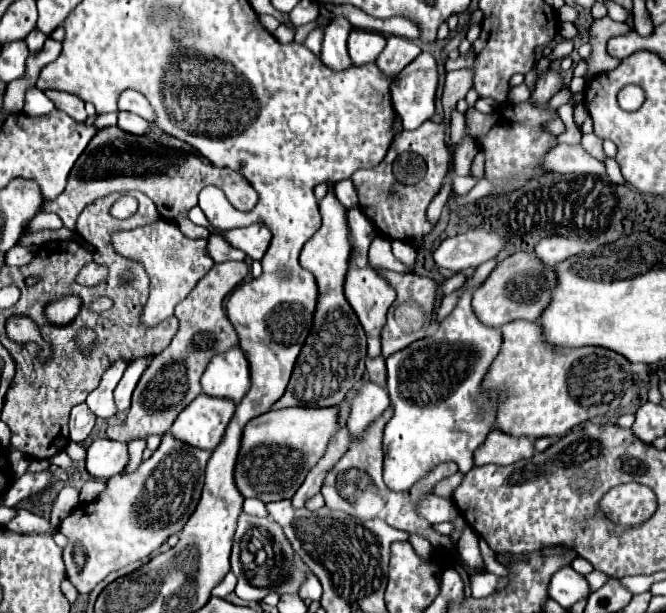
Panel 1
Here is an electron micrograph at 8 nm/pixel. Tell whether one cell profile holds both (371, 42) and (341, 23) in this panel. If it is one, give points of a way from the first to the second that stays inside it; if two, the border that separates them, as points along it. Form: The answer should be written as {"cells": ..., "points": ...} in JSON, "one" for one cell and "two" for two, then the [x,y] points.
{"cells":"two","points":[[353,29],[350,32],[347,41],[348,54],[350,55],[353,65]]}

